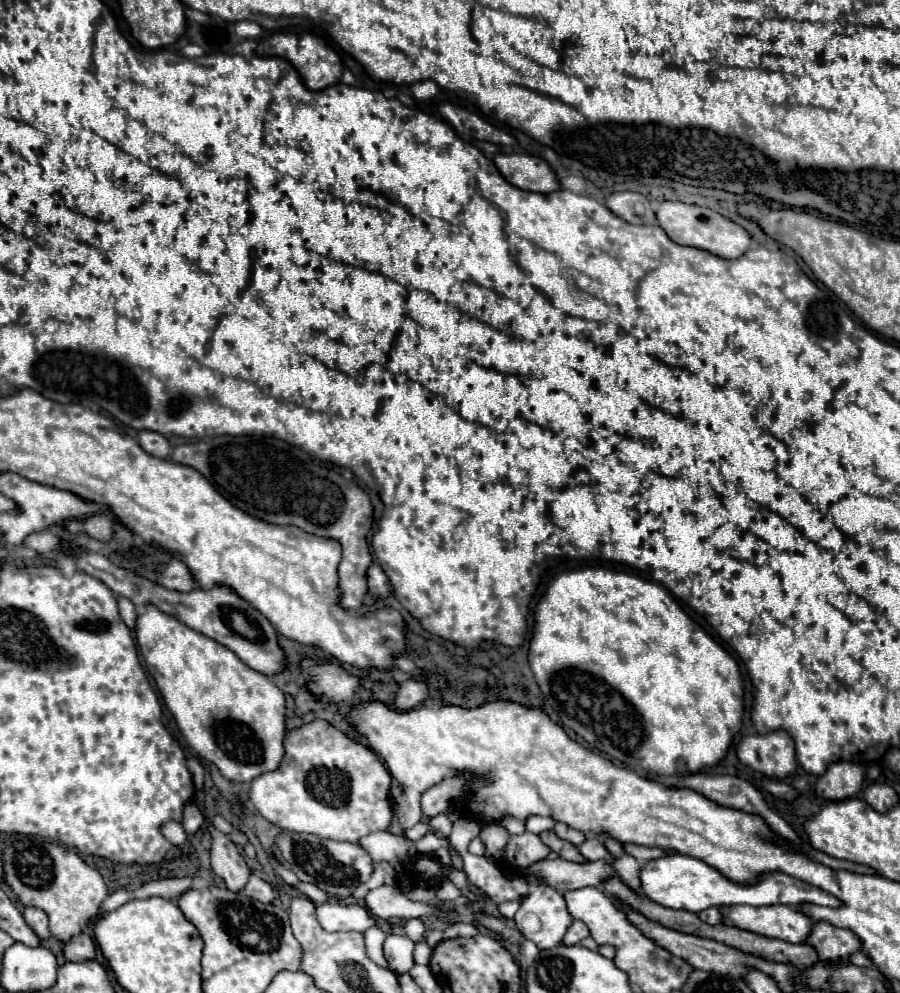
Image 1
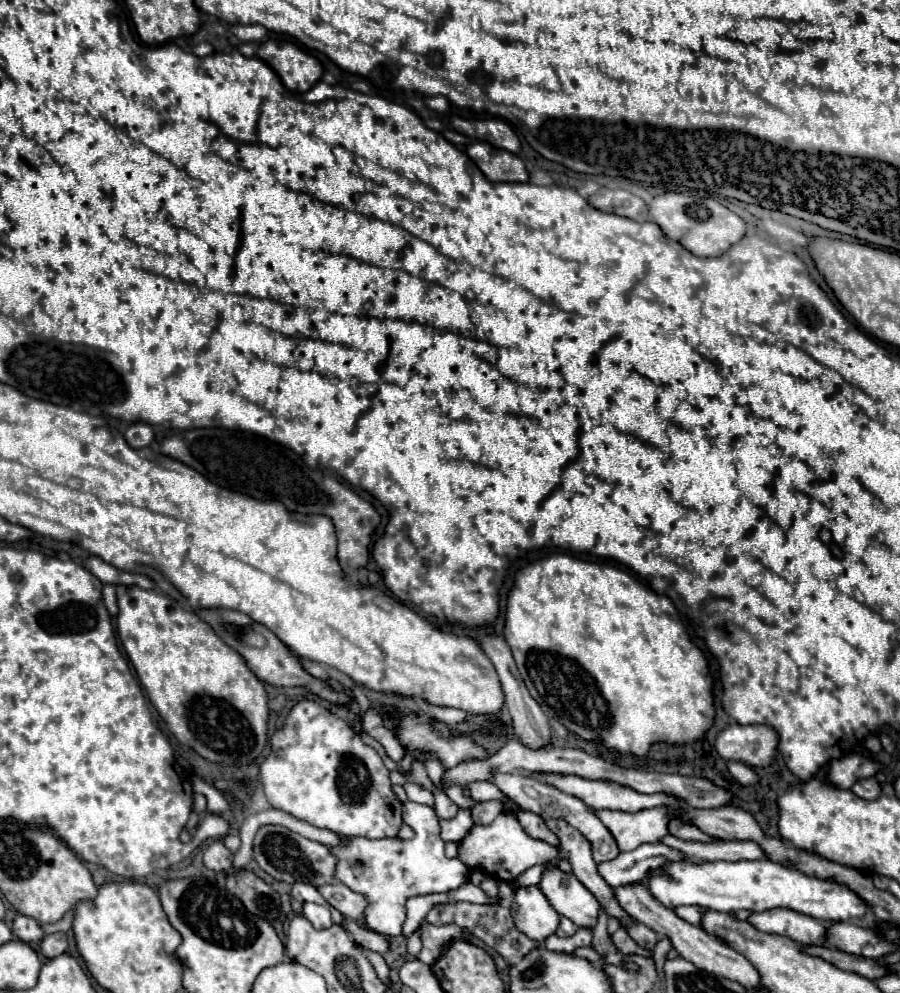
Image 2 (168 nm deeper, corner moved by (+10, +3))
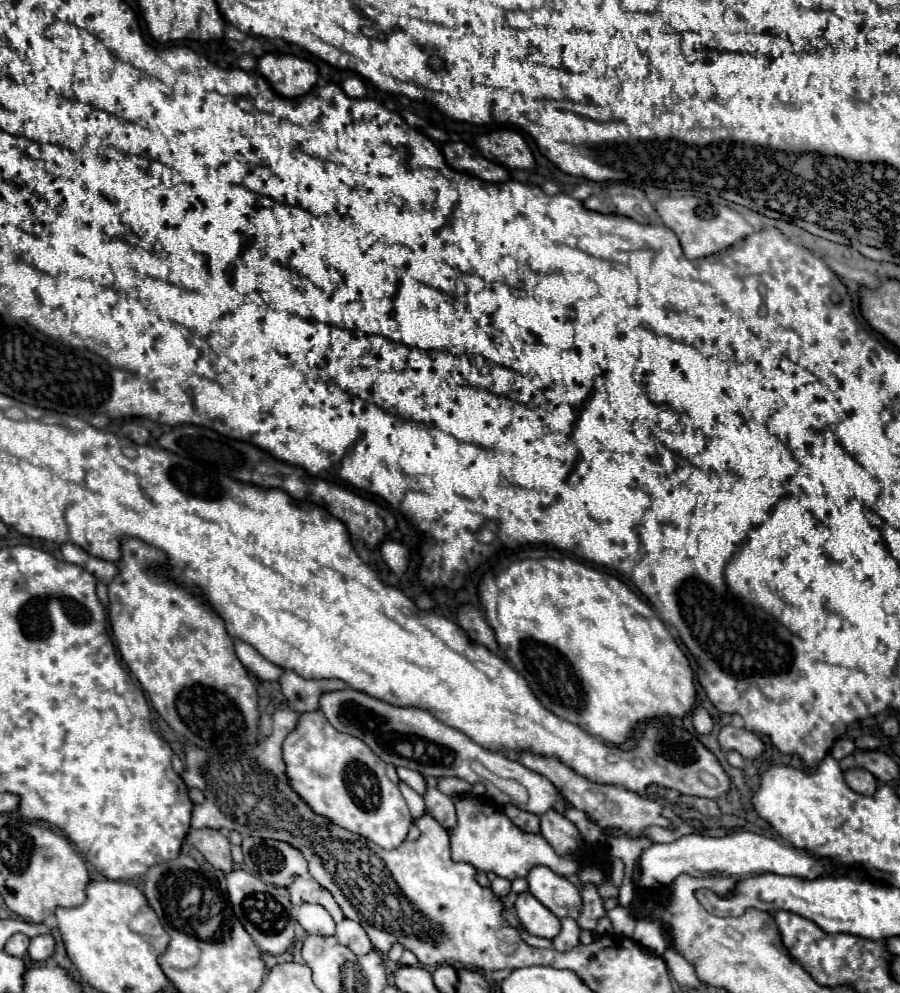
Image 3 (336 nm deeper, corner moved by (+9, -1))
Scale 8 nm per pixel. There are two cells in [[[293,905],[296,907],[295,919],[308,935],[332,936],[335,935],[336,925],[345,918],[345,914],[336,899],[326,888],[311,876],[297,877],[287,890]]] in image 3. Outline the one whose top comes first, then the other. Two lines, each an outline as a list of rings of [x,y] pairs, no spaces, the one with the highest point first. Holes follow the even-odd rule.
[[[311,876],[297,877],[288,888],[287,894],[291,897],[295,907],[302,905],[302,903],[318,904],[326,908],[336,923],[340,923],[345,918],[345,914],[336,903],[334,896]]]
[[[302,903],[296,907],[295,919],[308,935],[335,935],[337,923],[323,906]]]

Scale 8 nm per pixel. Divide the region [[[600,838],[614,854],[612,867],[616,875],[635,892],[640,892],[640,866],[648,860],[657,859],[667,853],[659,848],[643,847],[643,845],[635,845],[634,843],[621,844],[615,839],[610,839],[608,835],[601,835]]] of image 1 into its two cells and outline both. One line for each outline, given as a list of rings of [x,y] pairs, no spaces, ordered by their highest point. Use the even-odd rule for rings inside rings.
[[[601,835],[603,843],[609,848],[610,852],[614,854],[613,870],[616,875],[622,879],[628,887],[634,889],[635,892],[640,892],[640,863],[629,854],[624,854],[623,846],[619,841],[610,839],[608,835]]]
[[[624,843],[622,846],[624,854],[631,855],[640,865],[644,865],[648,860],[657,859],[667,853],[659,848],[643,847],[643,845],[635,845],[634,843]]]

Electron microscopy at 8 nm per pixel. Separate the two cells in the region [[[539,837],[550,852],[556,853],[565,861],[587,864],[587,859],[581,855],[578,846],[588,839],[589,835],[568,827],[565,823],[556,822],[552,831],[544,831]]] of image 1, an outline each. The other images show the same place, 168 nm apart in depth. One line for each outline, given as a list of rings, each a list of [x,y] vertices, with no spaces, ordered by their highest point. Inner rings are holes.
[[[556,822],[554,824],[553,832],[555,832],[555,835],[557,835],[557,837],[576,846],[583,844],[584,840],[588,839],[589,837],[588,834],[581,833],[581,831],[572,829],[572,827],[568,827],[567,825],[565,825],[565,823],[561,822]]]
[[[553,830],[544,831],[544,833],[539,834],[539,837],[543,844],[549,847],[550,852],[554,851],[561,859],[572,861],[573,863],[587,864],[587,859],[581,855],[578,846],[557,837]]]

